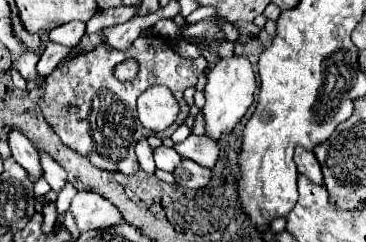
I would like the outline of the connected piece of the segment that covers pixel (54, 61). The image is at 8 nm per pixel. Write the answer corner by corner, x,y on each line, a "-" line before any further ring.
48,43
46,45
46,51
42,53
42,57
40,57
40,61
38,61
38,73
40,75
50,75
52,73
52,69
56,69
56,65
62,61
62,57
66,57
68,53
70,53
72,49
64,49
62,45
58,45
58,43

